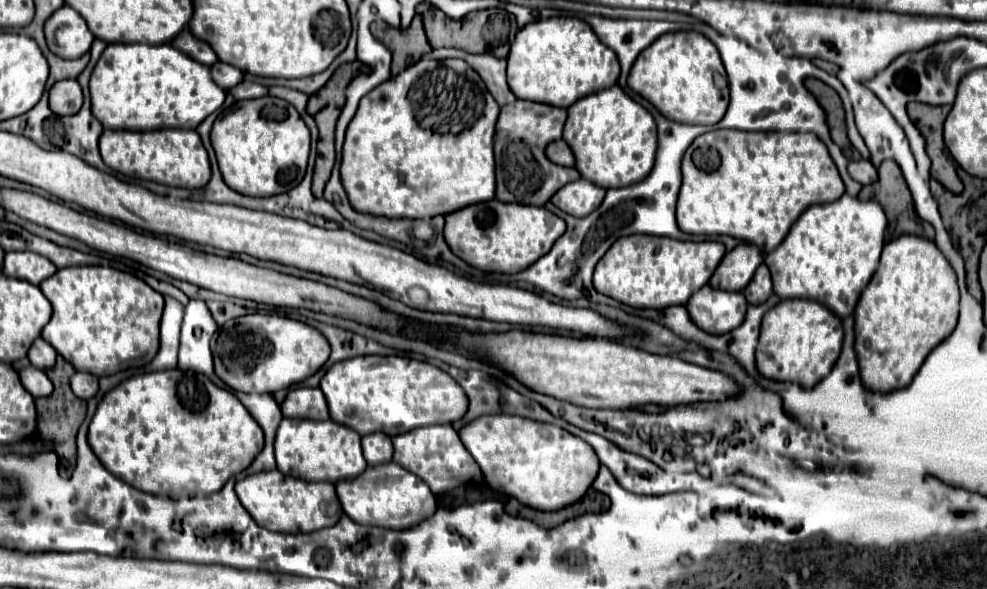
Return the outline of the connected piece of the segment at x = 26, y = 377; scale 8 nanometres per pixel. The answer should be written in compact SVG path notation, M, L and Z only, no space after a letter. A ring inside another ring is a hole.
M26 366L22 368L20 372L20 380L24 384L24 388L34 396L34 398L40 398L40 396L50 396L54 386L50 382L50 378L46 376L44 370L36 368L36 366Z

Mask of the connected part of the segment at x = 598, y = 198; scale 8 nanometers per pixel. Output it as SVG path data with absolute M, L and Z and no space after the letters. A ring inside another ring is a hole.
M580 178L560 188L552 196L552 202L554 206L558 206L560 210L572 216L586 216L588 212L594 212L602 204L604 194L606 194L604 188L596 186L594 182L586 178Z

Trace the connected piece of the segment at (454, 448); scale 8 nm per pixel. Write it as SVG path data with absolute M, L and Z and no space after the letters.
M432 424L424 428L410 430L406 434L394 436L394 462L398 462L408 472L424 480L434 494L442 494L464 482L480 482L482 472L476 460L460 442L452 424Z

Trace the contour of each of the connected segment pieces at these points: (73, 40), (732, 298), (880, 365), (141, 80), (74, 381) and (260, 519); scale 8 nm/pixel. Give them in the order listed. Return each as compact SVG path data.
M70 6L58 8L44 26L48 48L66 60L80 58L86 54L94 42L92 32L86 26L86 20Z
M706 284L700 292L692 294L686 308L692 312L692 320L696 320L698 328L708 330L710 334L724 334L744 322L748 302L742 292L714 290Z
M902 234L888 242L854 312L854 348L864 386L874 392L908 386L932 348L952 334L958 320L958 300L956 272L932 240Z
M108 44L90 78L92 114L110 130L160 130L196 128L206 116L224 104L226 92L212 82L210 68L196 64L172 44Z
M76 372L70 378L70 386L78 398L88 400L98 392L98 378L92 376L90 372Z
M266 470L238 480L236 494L250 516L262 528L268 528L272 532L316 532L320 528L336 524L336 520L340 520L342 516L342 506L338 502L334 484L306 482L294 476L284 476L280 470Z

